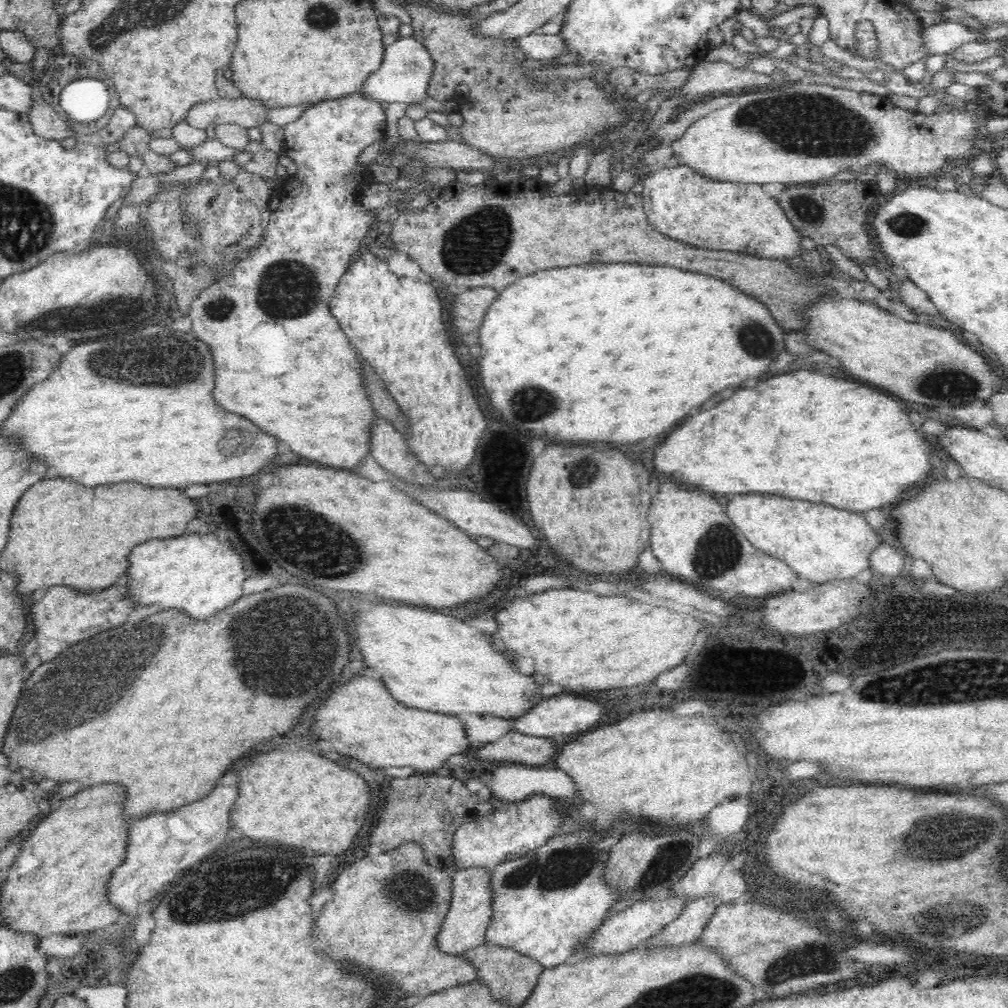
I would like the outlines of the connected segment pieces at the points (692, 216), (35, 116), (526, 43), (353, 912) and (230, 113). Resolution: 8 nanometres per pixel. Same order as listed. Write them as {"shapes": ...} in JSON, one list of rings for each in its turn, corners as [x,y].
{"shapes":[[[[686,165],[644,172],[640,178],[644,188],[640,196],[649,224],[674,240],[698,248],[746,253],[770,260],[792,258],[802,251],[800,240],[803,236],[790,223],[777,200],[764,192],[762,185],[716,181]]],[[[42,97],[32,99],[28,115],[30,115],[30,123],[32,123],[34,133],[40,137],[59,141],[63,138],[79,136],[78,133],[75,134],[72,129],[69,129],[66,122],[59,119],[54,107],[50,106]]],[[[537,31],[520,36],[514,41],[526,58],[549,60],[566,54],[566,43],[560,34],[546,35]]],[[[407,842],[398,848],[352,864],[334,882],[334,898],[324,906],[324,914],[314,921],[312,932],[330,942],[330,956],[338,962],[366,968],[380,983],[392,982],[416,1000],[444,989],[476,981],[478,968],[464,954],[450,955],[436,947],[436,936],[442,928],[452,900],[453,874],[449,866],[430,865],[418,843]]],[[[244,96],[237,99],[217,98],[210,102],[198,103],[184,116],[194,128],[204,129],[211,124],[237,124],[244,128],[257,128],[268,122],[268,106],[258,99]]]]}

